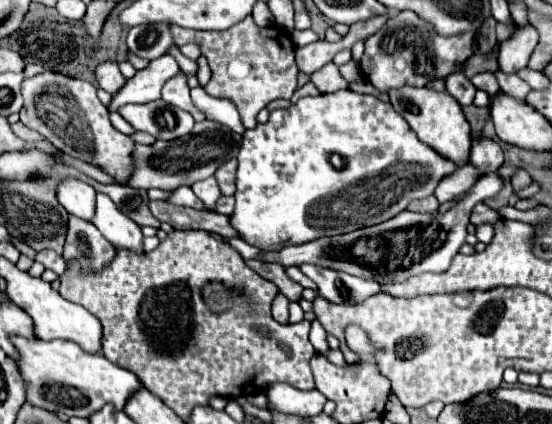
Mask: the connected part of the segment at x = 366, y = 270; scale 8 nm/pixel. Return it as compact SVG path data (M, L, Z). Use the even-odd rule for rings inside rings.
M486 174L478 178L478 182L462 194L462 198L456 198L452 202L444 202L434 214L416 214L404 210L398 214L398 218L392 218L390 222L382 222L370 228L354 230L342 236L334 238L320 238L302 246L284 246L278 252L264 252L258 250L246 242L240 242L240 238L232 238L230 246L234 246L244 260L256 258L264 262L278 262L282 266L300 266L300 264L316 264L332 270L342 270L378 284L386 282L402 282L404 278L424 274L424 272L446 272L454 254L458 254L460 246L466 240L466 224L470 218L472 208L482 202L484 198L492 198L500 192L502 178L498 174ZM374 240L378 240L374 244Z

